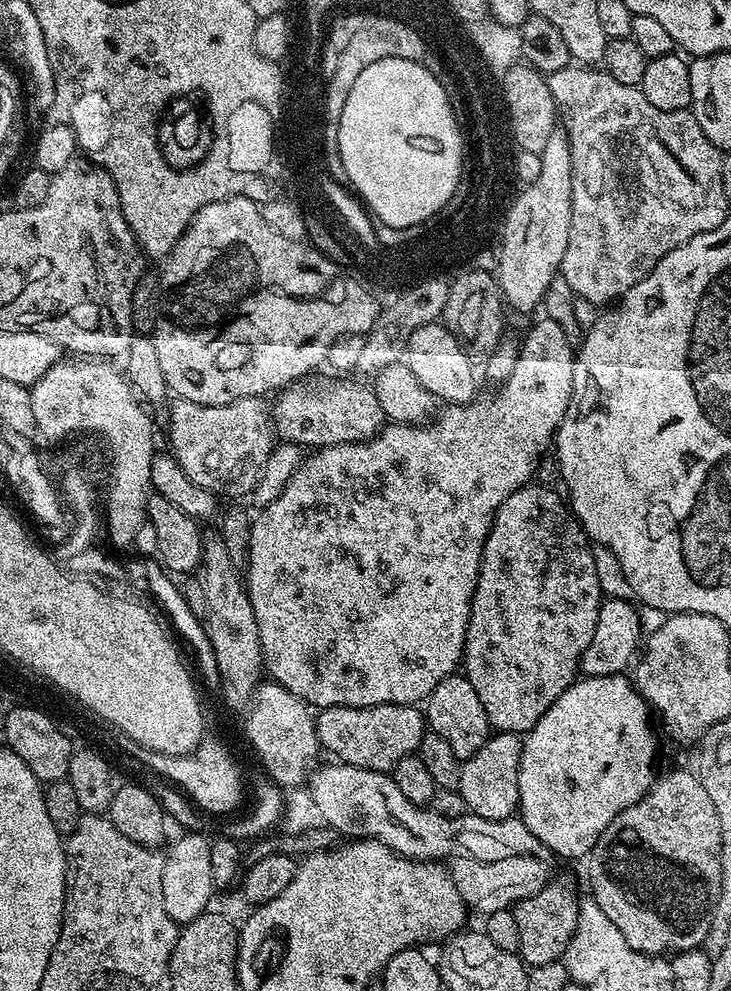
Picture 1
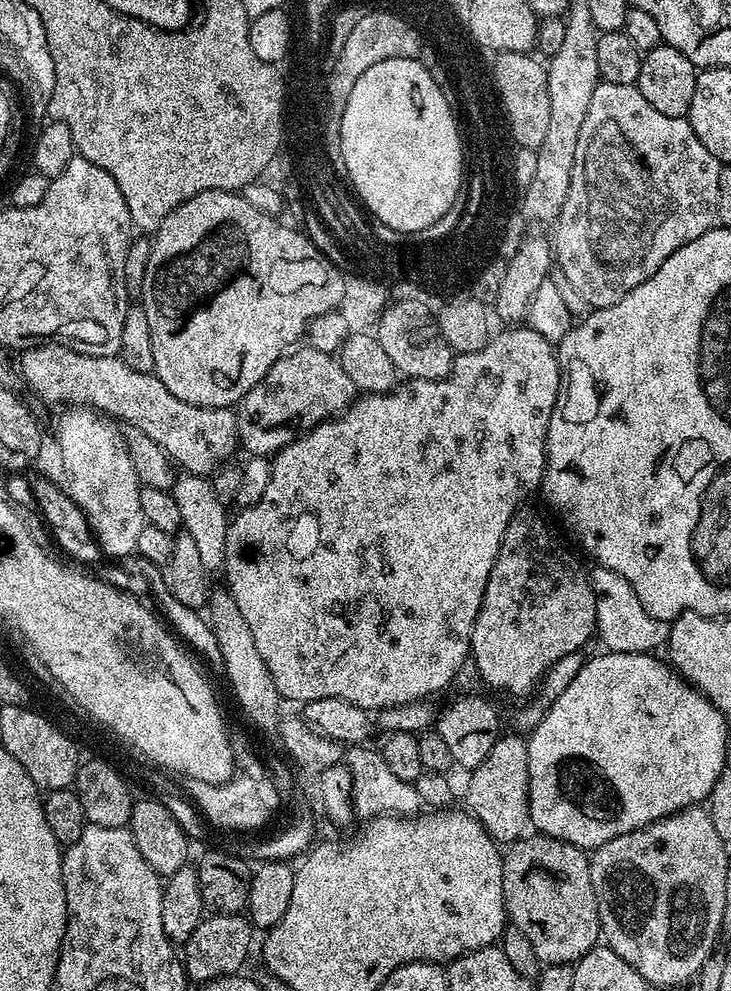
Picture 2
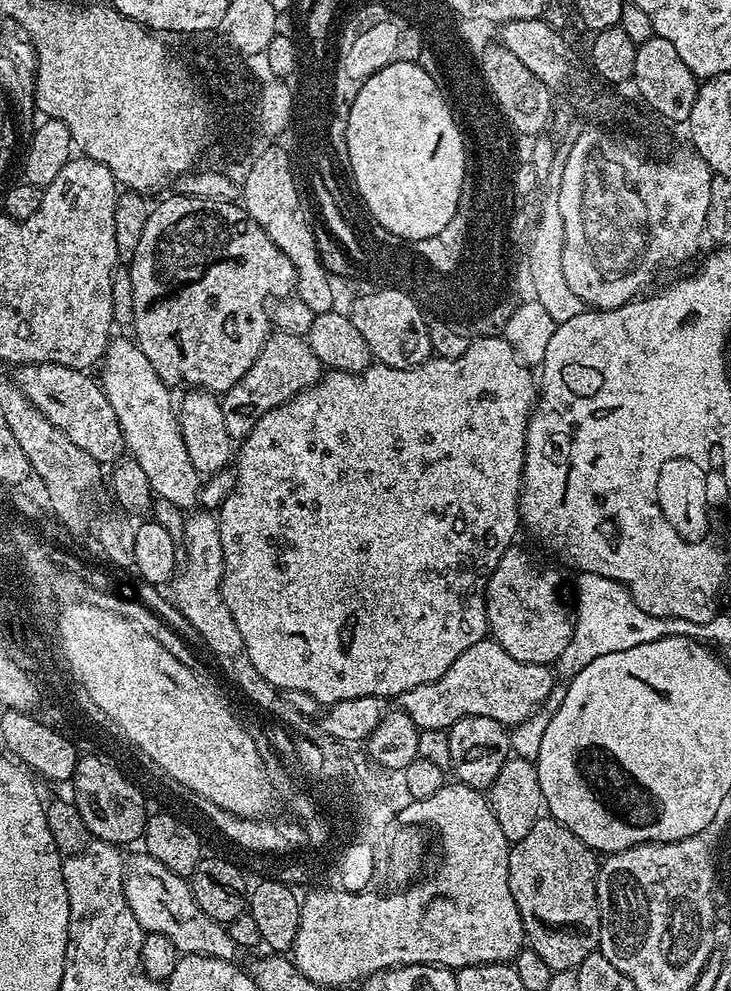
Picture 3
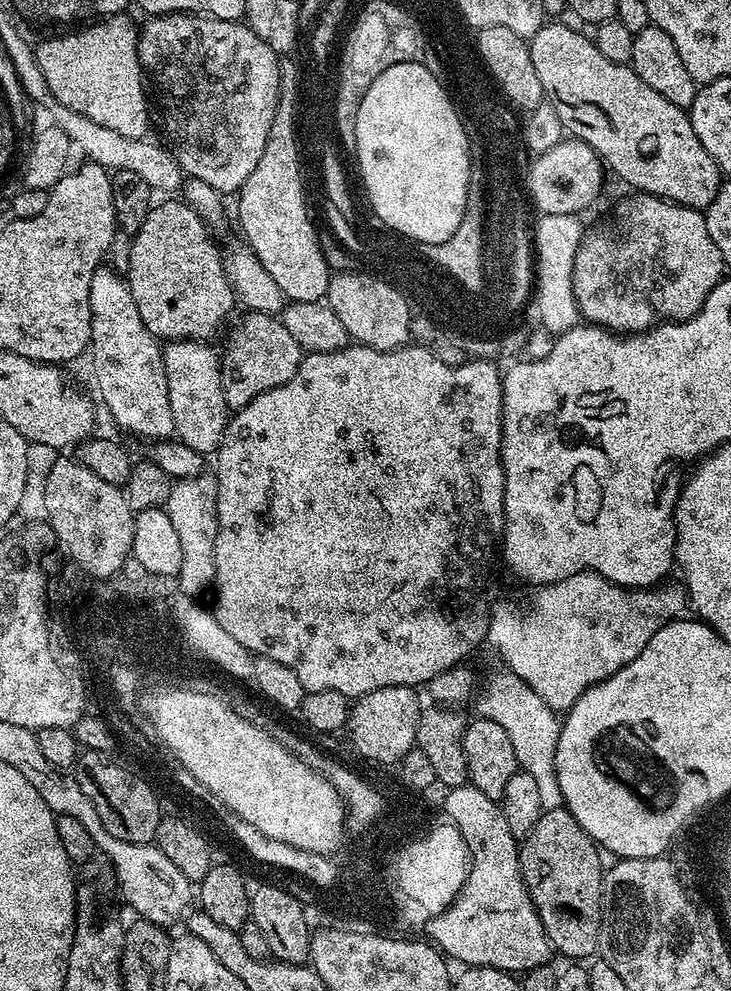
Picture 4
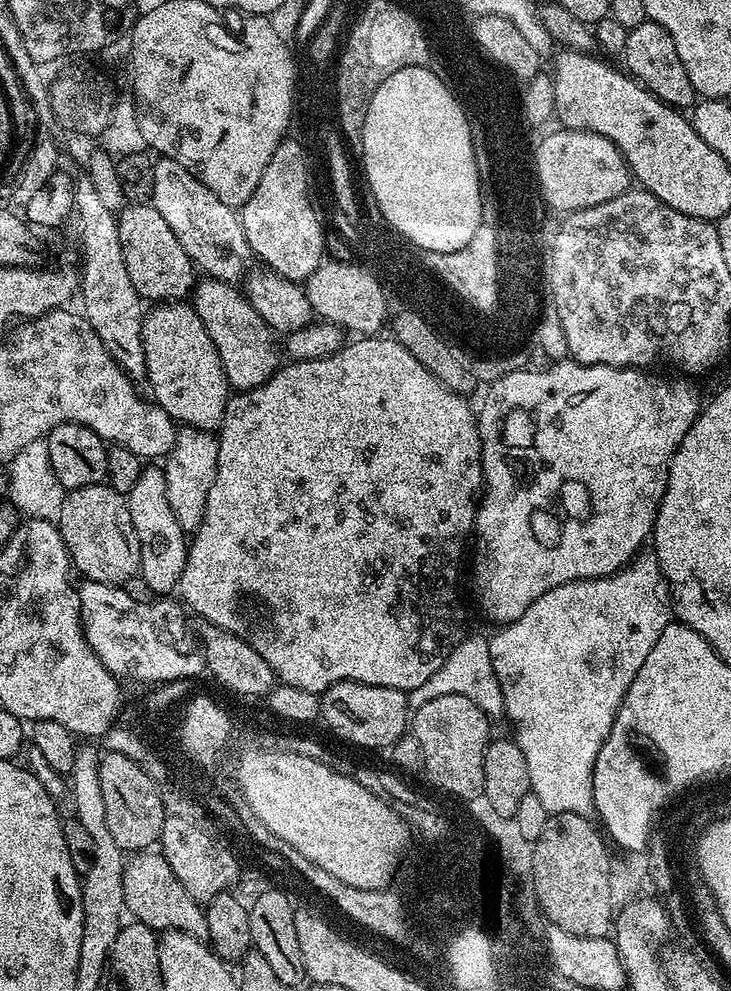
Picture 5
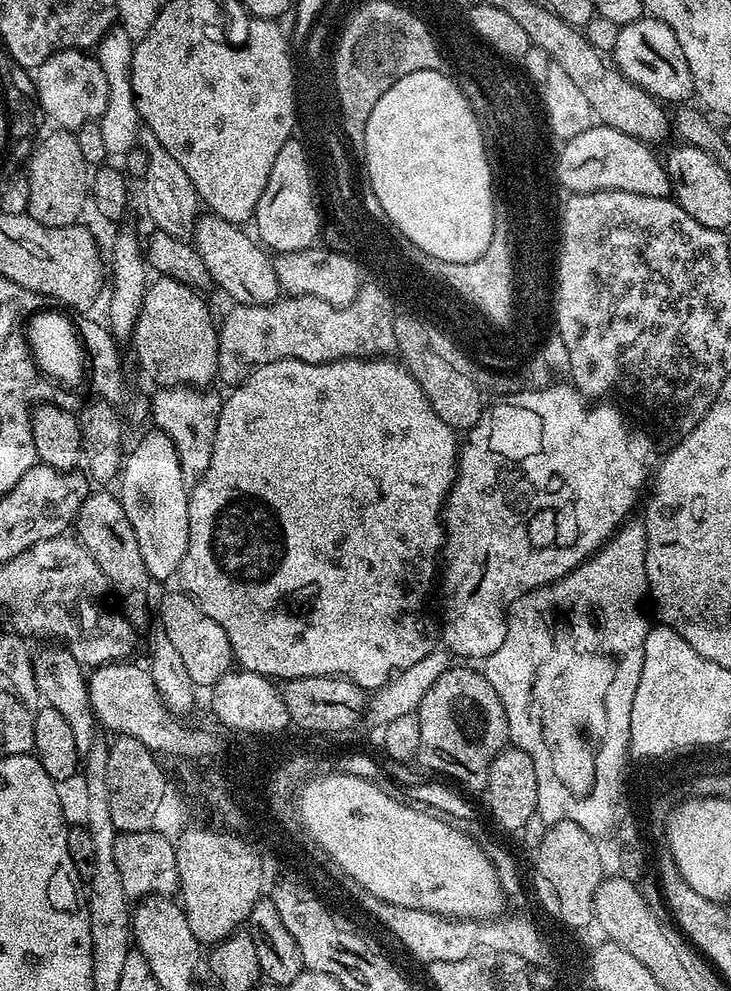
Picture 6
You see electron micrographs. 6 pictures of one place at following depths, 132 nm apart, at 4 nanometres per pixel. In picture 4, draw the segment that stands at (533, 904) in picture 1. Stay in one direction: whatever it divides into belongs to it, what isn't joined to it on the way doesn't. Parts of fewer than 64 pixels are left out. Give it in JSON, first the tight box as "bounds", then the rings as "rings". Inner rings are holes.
{"bounds":[518,809,601,962],"rings":[[[568,809],[545,810],[534,830],[523,837],[518,848],[520,873],[536,907],[538,918],[548,935],[548,943],[557,953],[580,962],[595,953],[600,939],[601,849],[578,826]]]}

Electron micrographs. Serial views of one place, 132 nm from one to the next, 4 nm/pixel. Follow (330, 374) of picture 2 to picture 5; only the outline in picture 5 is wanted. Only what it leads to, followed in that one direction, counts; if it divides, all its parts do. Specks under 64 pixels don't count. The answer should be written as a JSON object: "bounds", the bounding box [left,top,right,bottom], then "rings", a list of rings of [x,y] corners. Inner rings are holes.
{"bounds":[190,279,282,393],"rings":[[[197,279],[190,293],[190,303],[198,318],[202,318],[202,326],[206,326],[206,334],[210,334],[214,350],[218,350],[229,389],[237,393],[248,392],[266,383],[281,367],[282,359],[276,353],[272,329],[262,322],[262,314],[250,306],[247,296],[235,283]]]}

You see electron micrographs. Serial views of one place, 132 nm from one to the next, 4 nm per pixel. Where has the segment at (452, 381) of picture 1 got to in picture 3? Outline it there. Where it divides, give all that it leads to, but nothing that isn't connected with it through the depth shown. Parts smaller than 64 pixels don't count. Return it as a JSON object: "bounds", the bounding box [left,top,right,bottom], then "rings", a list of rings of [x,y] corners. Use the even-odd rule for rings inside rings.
{"bounds":[354,292,433,368],"rings":[[[383,292],[360,301],[356,306],[354,327],[366,338],[366,346],[370,346],[373,357],[391,368],[413,368],[433,355],[426,323],[412,307],[411,300],[399,292]]]}

